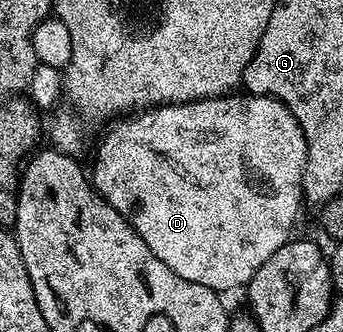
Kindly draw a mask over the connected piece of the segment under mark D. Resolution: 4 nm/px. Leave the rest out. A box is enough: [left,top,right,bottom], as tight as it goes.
[93,94,307,294]

